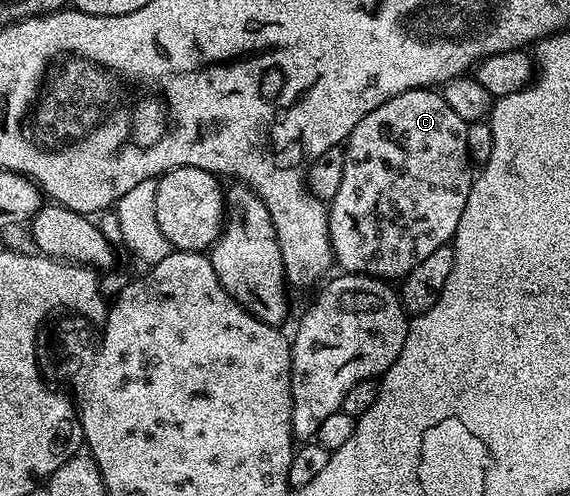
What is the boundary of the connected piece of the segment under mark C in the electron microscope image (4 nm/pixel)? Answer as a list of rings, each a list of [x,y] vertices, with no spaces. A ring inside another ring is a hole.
[[[432,88],[403,91],[359,119],[343,145],[345,158],[339,191],[327,205],[331,247],[336,264],[342,265],[344,272],[404,279],[431,251],[439,251],[439,247],[452,242],[475,176],[474,170],[469,170],[467,129],[468,124]]]

